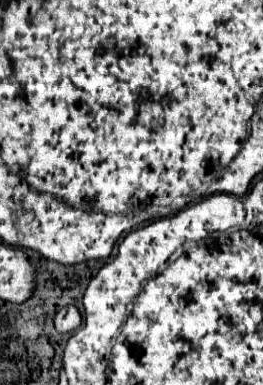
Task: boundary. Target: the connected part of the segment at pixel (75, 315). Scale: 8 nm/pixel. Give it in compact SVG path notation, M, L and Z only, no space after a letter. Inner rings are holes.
M64 306L60 312L56 312L54 316L54 326L58 332L66 334L66 332L74 332L78 326L82 324L82 316L80 310L76 306Z

